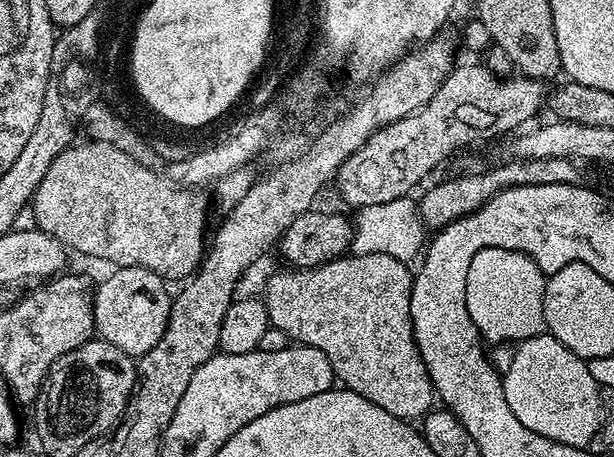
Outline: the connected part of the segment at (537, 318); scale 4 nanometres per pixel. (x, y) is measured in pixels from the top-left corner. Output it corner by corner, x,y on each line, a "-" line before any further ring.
483,248
470,261
466,273
466,309
481,338
492,343
519,343
545,332
545,283
546,275
526,254
506,248

